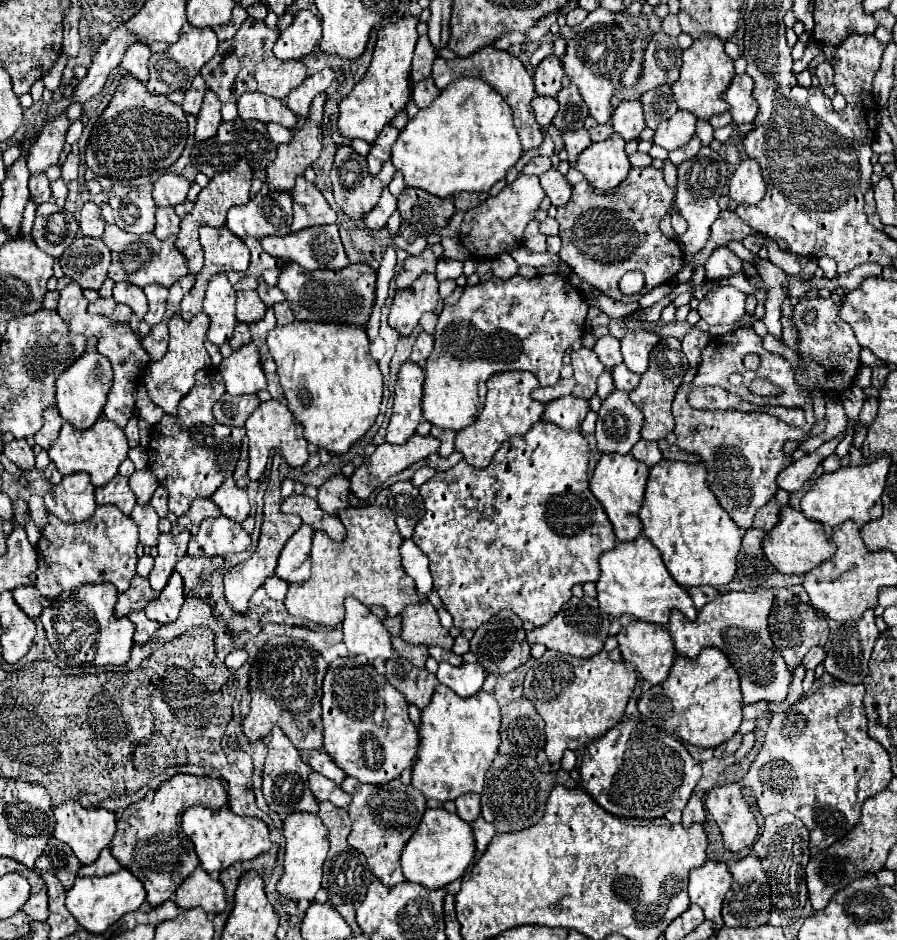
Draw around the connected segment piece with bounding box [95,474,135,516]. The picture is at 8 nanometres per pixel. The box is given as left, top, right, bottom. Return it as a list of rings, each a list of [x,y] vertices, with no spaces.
[[[117,474],[105,486],[95,488],[95,502],[97,504],[115,504],[115,506],[121,508],[123,514],[129,516],[133,506],[135,506],[135,496],[129,488],[129,480],[121,474]]]

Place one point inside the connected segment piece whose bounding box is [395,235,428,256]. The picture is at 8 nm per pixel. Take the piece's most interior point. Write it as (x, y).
(415, 248)

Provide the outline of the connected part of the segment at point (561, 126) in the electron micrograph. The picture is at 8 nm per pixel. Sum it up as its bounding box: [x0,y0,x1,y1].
[551,84,589,136]

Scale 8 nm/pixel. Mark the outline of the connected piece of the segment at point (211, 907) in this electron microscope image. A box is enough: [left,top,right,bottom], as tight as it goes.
[173,866,227,914]

